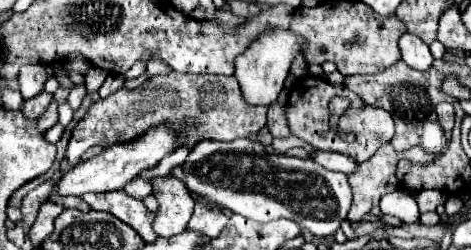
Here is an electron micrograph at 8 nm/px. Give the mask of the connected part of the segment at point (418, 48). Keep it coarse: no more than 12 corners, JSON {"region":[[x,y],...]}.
{"region":[[417,35],[399,39],[403,61],[427,71],[433,55]]}

